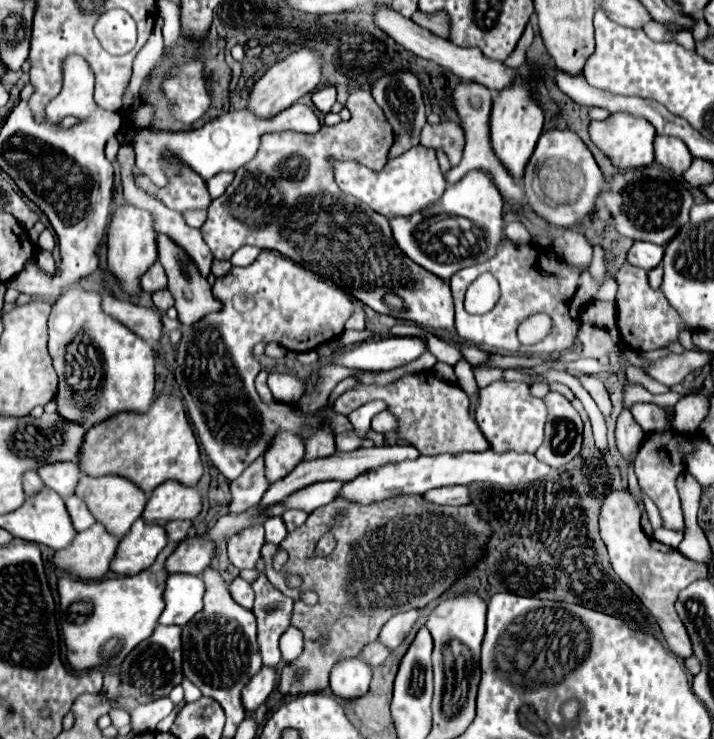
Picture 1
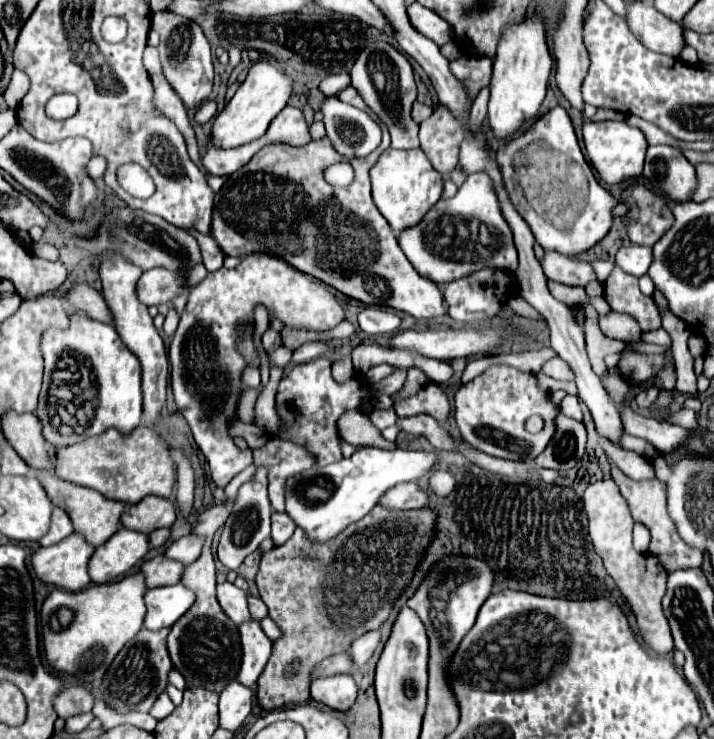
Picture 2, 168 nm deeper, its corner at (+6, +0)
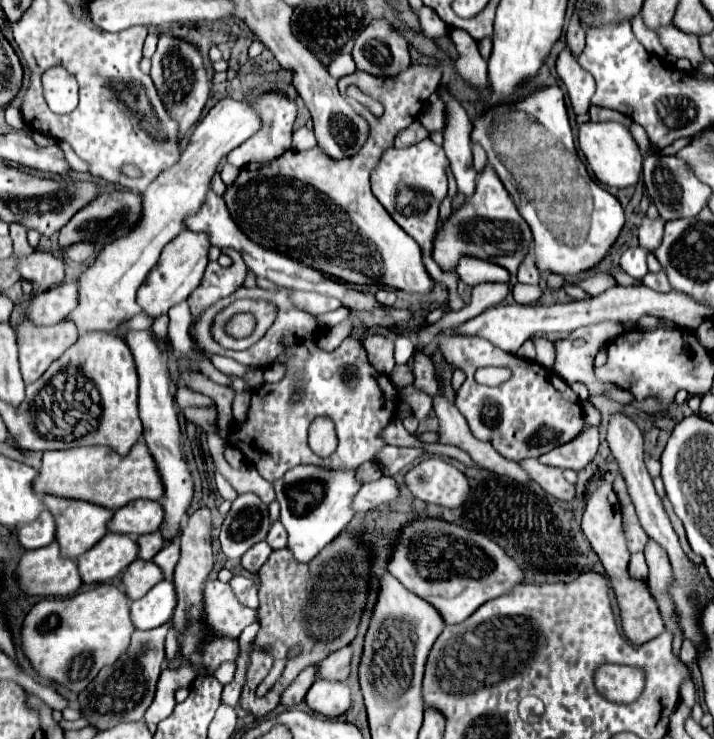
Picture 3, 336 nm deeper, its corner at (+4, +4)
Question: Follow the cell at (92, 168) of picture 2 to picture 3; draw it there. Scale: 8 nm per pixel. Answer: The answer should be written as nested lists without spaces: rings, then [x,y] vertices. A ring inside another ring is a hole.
[[[58,141],[58,145],[62,147],[62,151],[64,151],[64,155],[66,155],[66,161],[68,161],[70,169],[74,169],[74,171],[88,171],[88,165],[86,165],[86,163],[72,151],[72,148],[68,143]]]

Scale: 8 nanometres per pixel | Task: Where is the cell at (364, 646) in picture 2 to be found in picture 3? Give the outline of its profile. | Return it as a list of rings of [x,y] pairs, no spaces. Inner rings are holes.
[[[350,647],[338,649],[336,653],[326,657],[318,665],[320,665],[320,677],[318,679],[346,681],[348,673],[350,673]]]

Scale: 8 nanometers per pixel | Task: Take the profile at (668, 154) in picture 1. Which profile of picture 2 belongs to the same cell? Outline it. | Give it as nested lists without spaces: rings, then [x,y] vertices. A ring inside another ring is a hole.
[[[670,145],[648,147],[644,177],[654,191],[672,201],[690,199],[696,187],[696,169],[688,163],[682,151]]]

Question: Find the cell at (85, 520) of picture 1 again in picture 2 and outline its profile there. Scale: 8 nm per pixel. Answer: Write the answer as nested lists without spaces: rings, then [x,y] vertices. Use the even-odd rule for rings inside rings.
[[[56,507],[54,513],[52,513],[52,525],[50,525],[50,531],[46,533],[46,537],[42,537],[40,545],[42,545],[42,547],[54,545],[54,543],[62,541],[64,537],[68,537],[72,531],[74,531],[74,527],[72,527],[72,521],[70,521],[68,513],[66,513],[64,509]]]

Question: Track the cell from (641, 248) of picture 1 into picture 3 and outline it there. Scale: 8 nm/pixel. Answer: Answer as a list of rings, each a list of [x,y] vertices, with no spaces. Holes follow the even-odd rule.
[[[642,247],[624,251],[624,255],[622,255],[622,259],[620,259],[622,269],[624,269],[630,277],[634,277],[634,279],[642,279],[642,277],[648,273],[646,253],[648,253],[648,251],[642,249]]]

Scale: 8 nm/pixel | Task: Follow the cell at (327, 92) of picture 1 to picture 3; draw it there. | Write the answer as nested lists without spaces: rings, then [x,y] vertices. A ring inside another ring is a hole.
[[[344,53],[344,55],[336,57],[336,59],[334,59],[334,61],[328,65],[328,71],[330,71],[330,75],[332,75],[334,79],[340,79],[340,77],[344,77],[344,75],[354,73],[354,71],[356,71],[356,67],[354,67],[352,55]]]

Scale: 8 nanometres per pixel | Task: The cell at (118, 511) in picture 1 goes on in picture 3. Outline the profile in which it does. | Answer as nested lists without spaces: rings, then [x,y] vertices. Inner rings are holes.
[[[44,495],[42,499],[44,499],[46,509],[56,517],[56,541],[58,541],[60,553],[64,553],[64,557],[76,559],[78,555],[92,549],[108,533],[106,523],[114,515],[110,509],[104,509],[94,503],[76,501],[76,499],[62,499],[62,497],[54,497],[54,495]]]

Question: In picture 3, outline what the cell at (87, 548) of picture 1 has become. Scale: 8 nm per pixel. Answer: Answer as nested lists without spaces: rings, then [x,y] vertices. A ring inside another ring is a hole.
[[[56,541],[34,551],[26,551],[18,561],[16,577],[18,577],[18,587],[26,595],[40,595],[40,597],[68,597],[68,595],[74,595],[82,585],[76,561],[62,559],[60,547]]]

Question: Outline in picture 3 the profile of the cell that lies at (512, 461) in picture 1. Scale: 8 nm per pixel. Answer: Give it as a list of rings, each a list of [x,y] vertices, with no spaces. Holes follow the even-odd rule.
[[[298,465],[290,469],[282,479],[274,481],[276,497],[280,503],[280,521],[288,533],[288,549],[296,557],[296,561],[308,563],[312,561],[354,517],[352,499],[360,489],[356,481],[356,471],[342,471],[342,469],[322,469],[314,465]],[[316,483],[322,487],[320,497],[308,497],[310,485]]]

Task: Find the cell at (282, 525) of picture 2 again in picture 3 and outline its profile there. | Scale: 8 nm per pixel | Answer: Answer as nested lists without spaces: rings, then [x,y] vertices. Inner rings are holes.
[[[276,521],[276,523],[270,527],[268,537],[266,537],[266,543],[268,543],[272,549],[286,547],[286,529],[282,527],[280,521]]]

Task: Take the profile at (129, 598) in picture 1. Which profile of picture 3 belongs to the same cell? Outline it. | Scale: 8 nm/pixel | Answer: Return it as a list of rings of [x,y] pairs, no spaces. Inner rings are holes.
[[[98,585],[66,599],[42,599],[40,603],[36,603],[24,617],[20,641],[24,655],[30,659],[34,671],[40,677],[50,679],[60,687],[66,687],[68,691],[80,693],[104,665],[114,663],[124,653],[132,633],[134,625],[130,621],[130,601],[124,591],[114,585]]]

